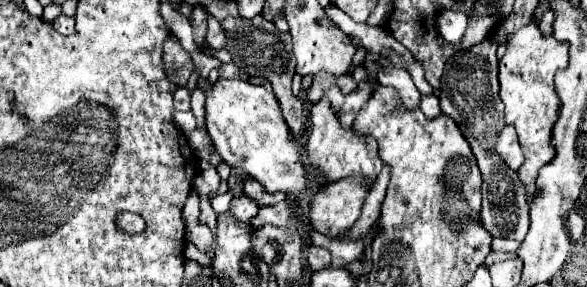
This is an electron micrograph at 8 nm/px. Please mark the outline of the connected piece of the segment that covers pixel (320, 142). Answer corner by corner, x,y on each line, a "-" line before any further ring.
321,98
311,108
311,136
307,142
307,152
309,152
311,166
319,174
327,176
329,182
337,182
349,174
367,174
373,176
371,178
373,182
383,164
379,158
379,148
375,138
359,136
357,132
353,132
353,128
341,128
339,116
327,98

